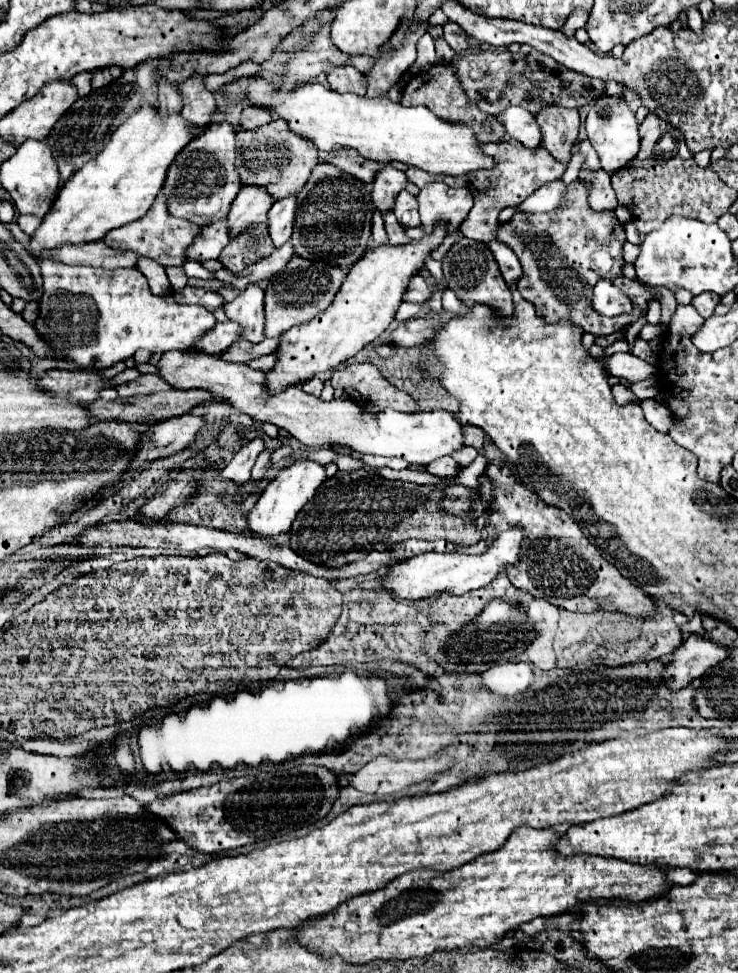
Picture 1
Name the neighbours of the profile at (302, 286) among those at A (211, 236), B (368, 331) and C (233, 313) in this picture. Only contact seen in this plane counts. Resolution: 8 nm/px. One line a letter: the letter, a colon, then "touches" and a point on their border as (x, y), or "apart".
A: apart
B: touches (324, 310)
C: touches (264, 314)

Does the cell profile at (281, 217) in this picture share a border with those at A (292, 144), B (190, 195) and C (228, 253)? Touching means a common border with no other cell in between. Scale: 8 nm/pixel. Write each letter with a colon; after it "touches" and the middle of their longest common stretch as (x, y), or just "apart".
A: touches (285, 197)
B: apart
C: touches (270, 236)

